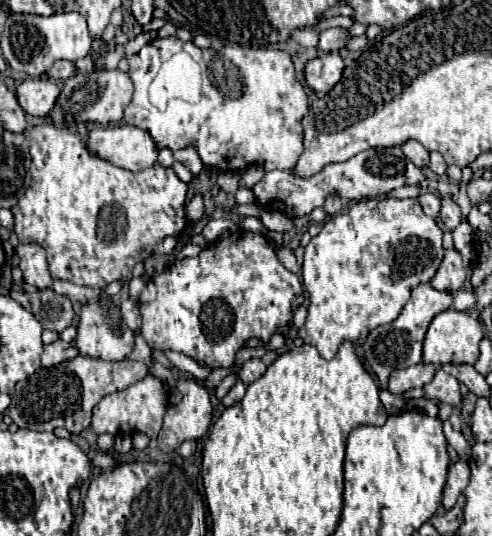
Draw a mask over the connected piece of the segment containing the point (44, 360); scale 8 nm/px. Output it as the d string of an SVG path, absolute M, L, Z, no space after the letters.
M57 339L51 345L45 345L45 351L41 355L41 365L43 367L51 367L57 365L61 361L67 361L71 357L75 357L79 351L73 347L73 343L63 343L61 339Z

